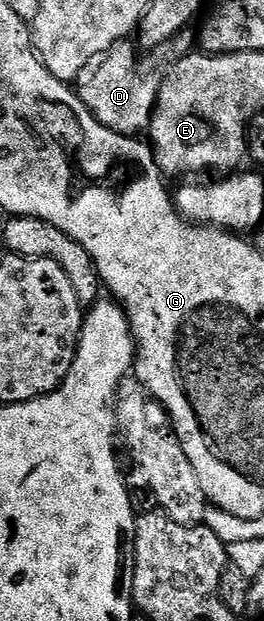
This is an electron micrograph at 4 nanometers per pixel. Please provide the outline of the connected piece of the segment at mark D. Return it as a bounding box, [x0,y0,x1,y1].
[77,42,161,137]

